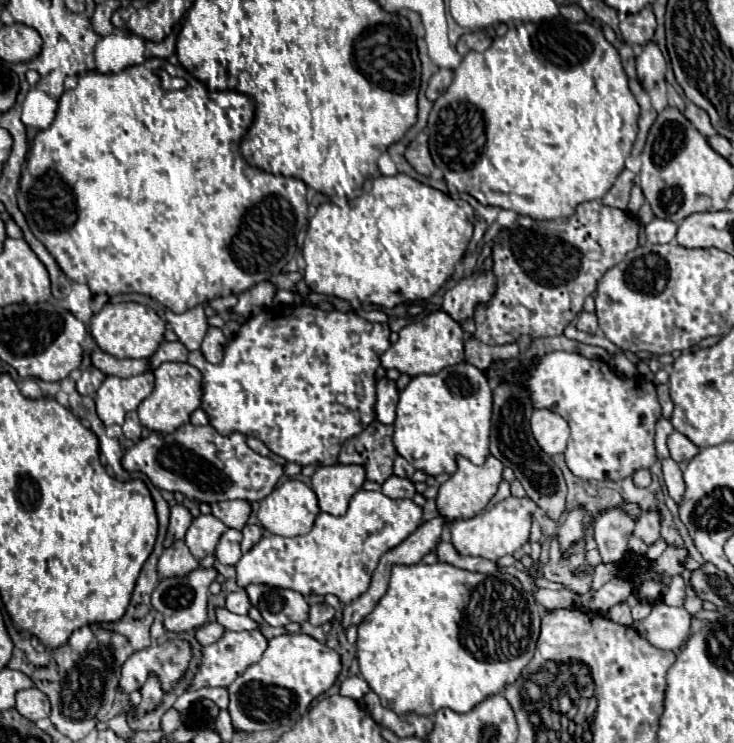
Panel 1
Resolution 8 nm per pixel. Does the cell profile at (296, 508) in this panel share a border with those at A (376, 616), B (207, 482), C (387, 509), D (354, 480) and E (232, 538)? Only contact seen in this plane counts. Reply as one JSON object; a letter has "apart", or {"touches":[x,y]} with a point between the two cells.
{"A":"apart","B":{"touches":[268,494]},"C":{"touches":[298,534]},"D":{"touches":[316,497]},"E":"apart"}

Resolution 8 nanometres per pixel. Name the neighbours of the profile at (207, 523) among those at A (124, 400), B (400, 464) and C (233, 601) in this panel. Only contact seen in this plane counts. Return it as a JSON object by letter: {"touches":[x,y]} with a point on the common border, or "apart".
{"A":"apart","B":"apart","C":"apart"}

